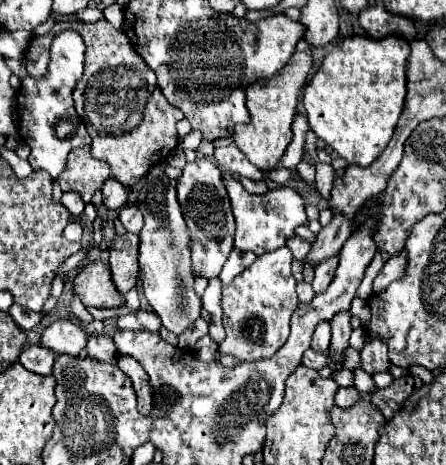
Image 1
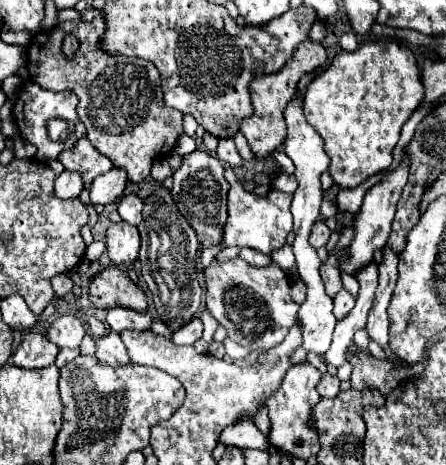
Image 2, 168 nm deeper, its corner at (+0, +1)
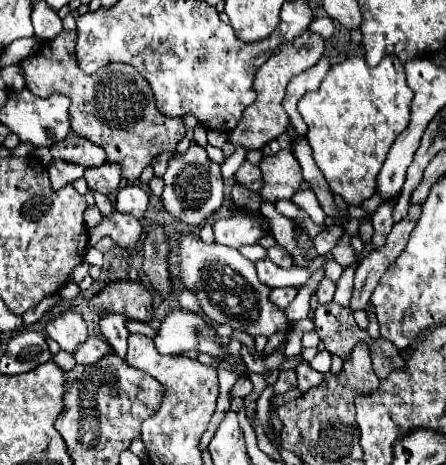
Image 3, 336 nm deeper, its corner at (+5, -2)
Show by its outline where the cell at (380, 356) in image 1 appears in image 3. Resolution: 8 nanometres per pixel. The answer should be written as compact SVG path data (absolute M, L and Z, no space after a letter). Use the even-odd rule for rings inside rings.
M395 199L393 201L387 201L383 203L371 217L371 223L373 223L373 237L371 237L371 247L377 251L385 245L385 239L393 227L393 219L391 219L391 213L393 213L393 205L395 205Z

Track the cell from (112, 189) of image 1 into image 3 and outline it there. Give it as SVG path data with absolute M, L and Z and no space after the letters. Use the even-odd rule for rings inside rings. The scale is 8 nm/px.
M105 163L95 169L85 169L85 181L93 193L97 191L97 193L109 195L111 191L119 189L121 169L115 163Z

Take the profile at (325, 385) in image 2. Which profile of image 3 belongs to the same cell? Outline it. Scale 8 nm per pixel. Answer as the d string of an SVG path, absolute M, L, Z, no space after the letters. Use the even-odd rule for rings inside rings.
M309 363L299 365L299 367L295 369L295 373L297 373L297 387L299 387L301 393L307 393L307 391L313 389L313 387L319 387L319 385L325 381L323 373L311 369Z

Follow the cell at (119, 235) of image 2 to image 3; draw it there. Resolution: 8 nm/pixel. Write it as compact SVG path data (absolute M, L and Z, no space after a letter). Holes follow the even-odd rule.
M117 211L111 217L105 217L95 229L101 231L101 235L109 235L113 243L121 249L133 249L143 231L141 223L135 217L127 217Z

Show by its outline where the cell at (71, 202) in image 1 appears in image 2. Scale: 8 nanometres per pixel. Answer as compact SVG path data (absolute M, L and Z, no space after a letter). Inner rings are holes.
M64 170L62 174L56 176L56 196L58 198L78 198L84 188L84 182L80 174Z

